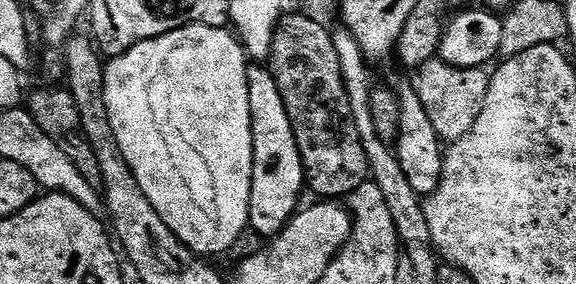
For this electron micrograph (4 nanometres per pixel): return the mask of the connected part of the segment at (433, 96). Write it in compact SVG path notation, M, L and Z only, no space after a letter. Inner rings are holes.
M439 56L431 58L417 69L419 79L414 79L415 91L417 96L421 96L425 113L433 123L437 136L444 143L456 142L458 138L469 133L473 124L477 124L477 116L481 116L481 108L485 108L485 96L492 81L487 72L486 69L477 66L473 68L454 66L444 62Z

